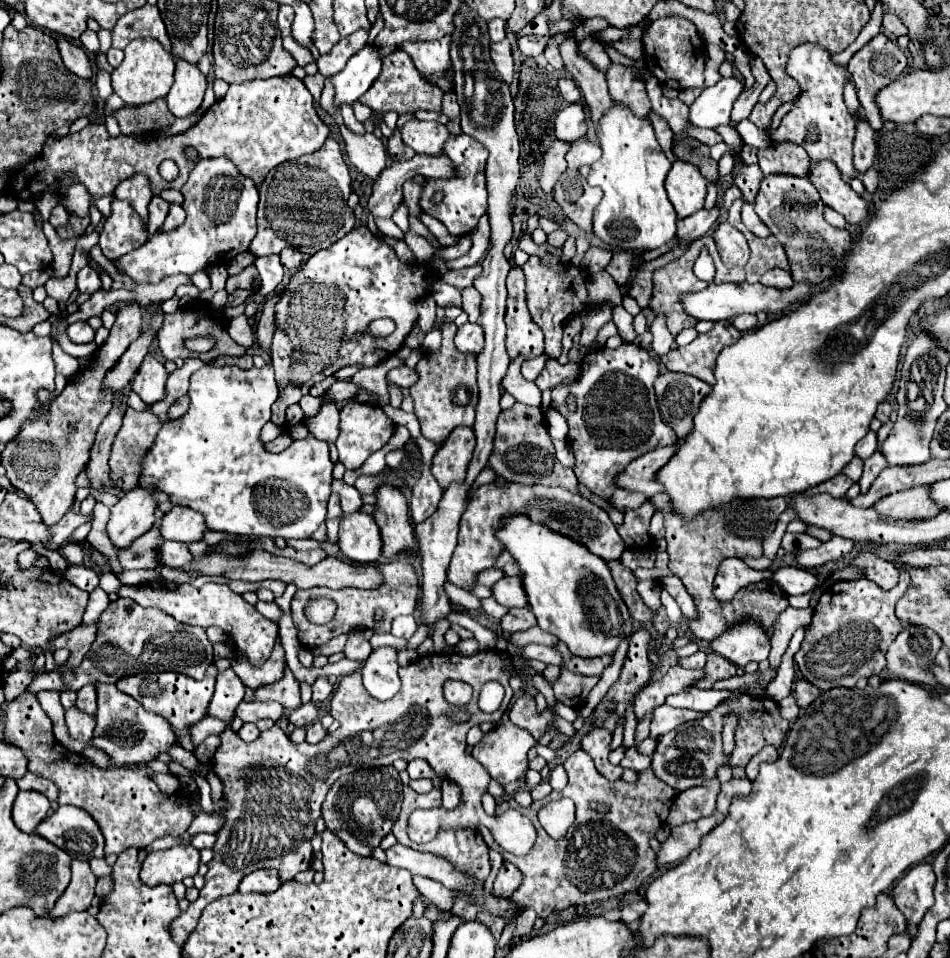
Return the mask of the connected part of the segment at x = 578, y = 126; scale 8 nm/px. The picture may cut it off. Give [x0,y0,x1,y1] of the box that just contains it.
[555,104,587,144]

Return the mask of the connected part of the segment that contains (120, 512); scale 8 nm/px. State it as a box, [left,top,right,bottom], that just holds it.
[107,486,157,548]

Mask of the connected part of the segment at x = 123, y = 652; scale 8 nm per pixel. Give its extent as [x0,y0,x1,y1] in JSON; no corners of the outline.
[65,598,213,692]

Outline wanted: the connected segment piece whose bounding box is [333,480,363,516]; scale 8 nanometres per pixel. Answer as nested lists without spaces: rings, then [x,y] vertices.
[[[333,480],[333,490],[339,492],[339,496],[341,496],[341,510],[343,510],[343,516],[361,510],[363,500],[361,500],[361,494],[359,494],[353,486],[347,486],[343,480]]]

